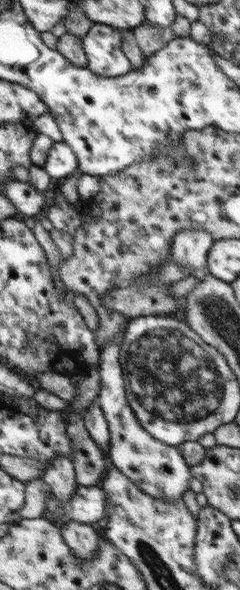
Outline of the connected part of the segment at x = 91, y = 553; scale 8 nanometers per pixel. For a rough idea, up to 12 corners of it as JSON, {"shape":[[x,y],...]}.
{"shape":[[70,520],[61,534],[74,557],[92,561],[102,537],[96,526]]}

